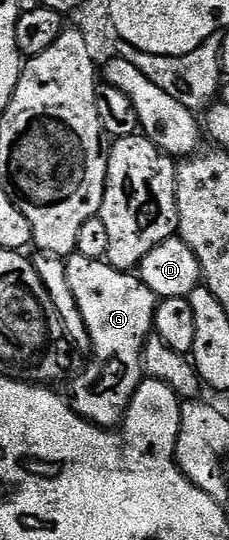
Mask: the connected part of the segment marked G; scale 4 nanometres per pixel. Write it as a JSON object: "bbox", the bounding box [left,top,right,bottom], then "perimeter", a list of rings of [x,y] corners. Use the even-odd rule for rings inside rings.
{"bbox":[64,253,160,429],"perimeter":[[[75,253],[66,259],[66,268],[68,285],[72,285],[72,297],[76,297],[76,305],[84,317],[84,325],[90,334],[92,354],[89,356],[90,364],[82,372],[79,370],[69,380],[70,388],[64,391],[64,398],[66,404],[81,419],[87,419],[99,429],[114,429],[125,419],[126,410],[130,407],[130,398],[134,396],[139,383],[144,378],[142,350],[154,330],[154,314],[160,300],[152,293],[152,289],[148,289],[148,285],[144,285],[144,281],[137,274],[118,271],[110,263],[101,259],[89,259]]]}

